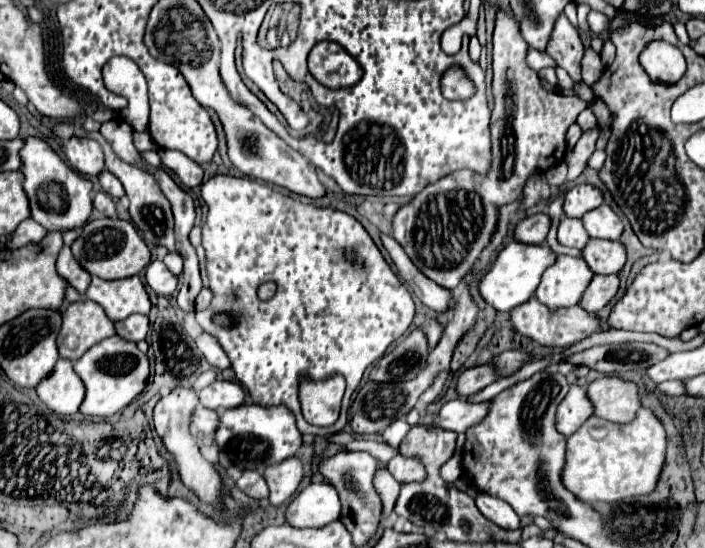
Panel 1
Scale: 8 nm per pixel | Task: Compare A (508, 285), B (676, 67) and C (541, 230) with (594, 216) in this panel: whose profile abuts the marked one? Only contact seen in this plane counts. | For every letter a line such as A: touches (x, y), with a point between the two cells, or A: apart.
A: apart
B: apart
C: apart

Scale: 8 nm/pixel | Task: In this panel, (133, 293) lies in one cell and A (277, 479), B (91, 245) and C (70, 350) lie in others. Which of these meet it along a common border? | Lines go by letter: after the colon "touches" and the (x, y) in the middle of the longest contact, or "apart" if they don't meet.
A: apart
B: touches (114, 279)
C: touches (101, 308)

